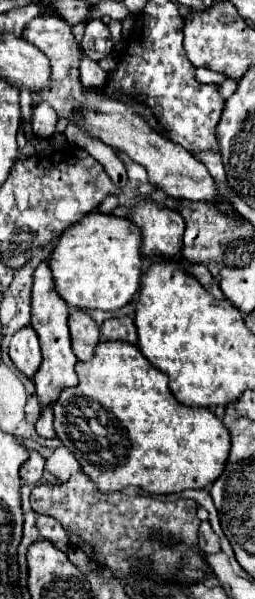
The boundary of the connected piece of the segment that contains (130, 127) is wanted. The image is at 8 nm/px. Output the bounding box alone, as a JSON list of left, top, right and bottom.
[23,16,231,208]

